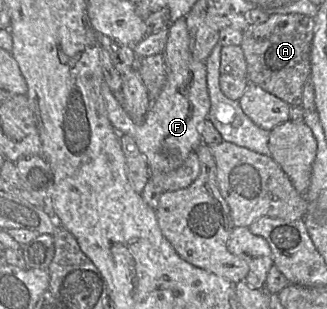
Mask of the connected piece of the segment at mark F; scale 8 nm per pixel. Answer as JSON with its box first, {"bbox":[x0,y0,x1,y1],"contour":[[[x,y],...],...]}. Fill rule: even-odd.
{"bbox":[101,17,210,211],"contour":[[[185,17],[169,24],[168,39],[163,51],[166,82],[141,123],[135,123],[130,118],[105,81],[101,85],[101,94],[109,121],[118,133],[131,136],[145,157],[149,168],[149,179],[141,196],[155,211],[162,191],[155,185],[154,175],[165,175],[177,169],[188,155],[196,150],[202,143],[200,126],[208,118],[210,110],[206,63],[192,56],[189,42]]]}

